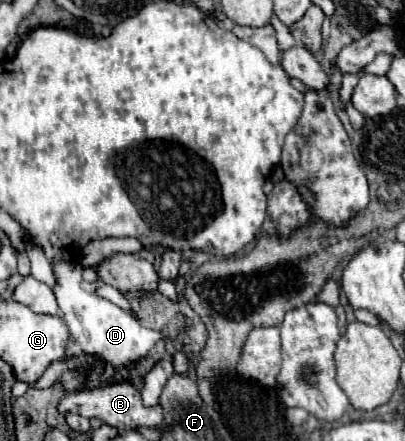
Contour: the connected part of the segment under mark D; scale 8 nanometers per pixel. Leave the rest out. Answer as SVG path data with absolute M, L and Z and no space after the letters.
M67 262L55 264L55 278L57 278L55 298L57 298L59 310L63 312L61 316L67 324L69 334L79 342L79 346L85 354L97 356L105 364L111 364L115 368L129 366L129 364L143 360L149 354L149 350L155 346L155 342L161 338L161 334L141 326L133 316L123 312L113 302L109 302L97 294L85 292L79 286L81 284L81 270L83 268L77 264L67 264Z

